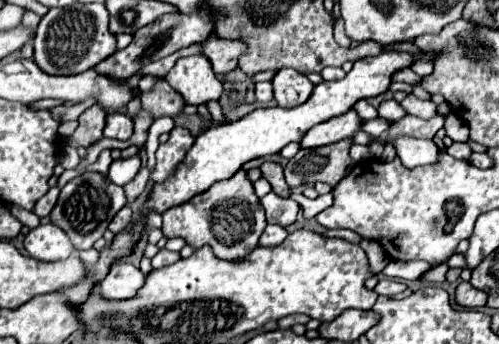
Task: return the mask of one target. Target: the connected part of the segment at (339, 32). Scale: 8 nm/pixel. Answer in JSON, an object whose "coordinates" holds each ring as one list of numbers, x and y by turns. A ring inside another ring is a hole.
{"coordinates":[[342,18,338,19,334,24,334,38,340,46,346,48,350,47,351,40,345,34,344,21]]}

